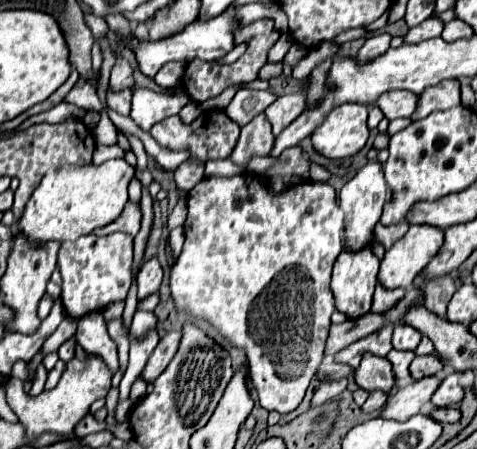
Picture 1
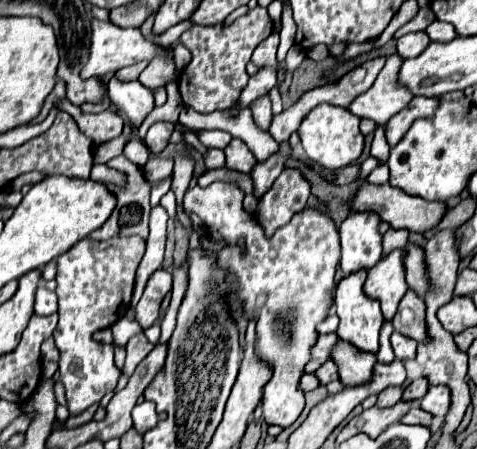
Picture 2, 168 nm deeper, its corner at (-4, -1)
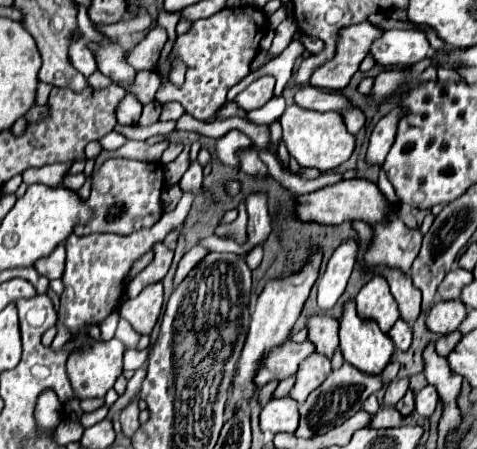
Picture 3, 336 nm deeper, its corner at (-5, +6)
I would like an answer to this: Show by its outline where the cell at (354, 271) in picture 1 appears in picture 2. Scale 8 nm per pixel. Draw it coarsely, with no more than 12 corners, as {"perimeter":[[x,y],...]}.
{"perimeter":[[365,270],[337,286],[337,336],[377,354],[383,314],[363,294]]}

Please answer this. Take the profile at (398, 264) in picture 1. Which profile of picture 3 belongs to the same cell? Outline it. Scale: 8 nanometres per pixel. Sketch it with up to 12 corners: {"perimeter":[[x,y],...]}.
{"perimeter":[[374,273],[360,293],[360,317],[388,333],[400,317],[388,281]]}

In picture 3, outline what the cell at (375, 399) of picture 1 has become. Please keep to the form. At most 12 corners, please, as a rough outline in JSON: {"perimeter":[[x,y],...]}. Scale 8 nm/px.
{"perimeter":[[394,379],[384,393],[384,407],[394,407],[408,391],[408,379]]}

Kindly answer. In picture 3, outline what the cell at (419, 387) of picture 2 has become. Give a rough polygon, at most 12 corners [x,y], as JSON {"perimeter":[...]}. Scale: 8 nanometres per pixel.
{"perimeter":[[410,389],[406,397],[396,403],[402,415],[414,411],[414,391]]}

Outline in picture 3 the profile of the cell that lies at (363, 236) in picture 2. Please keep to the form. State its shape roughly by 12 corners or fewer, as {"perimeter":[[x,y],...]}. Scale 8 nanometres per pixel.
{"perimeter":[[358,241],[332,253],[318,283],[318,307],[332,309],[356,265]]}

